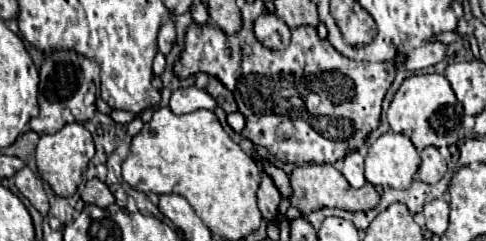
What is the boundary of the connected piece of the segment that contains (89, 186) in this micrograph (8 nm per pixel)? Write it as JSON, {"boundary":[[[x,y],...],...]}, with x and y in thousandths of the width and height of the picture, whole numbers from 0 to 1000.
{"boundary":[[[191,739],[191,747],[183,747],[175,763],[175,780],[167,797],[167,830],[175,846],[220,863],[220,855],[228,855],[237,838],[237,813],[228,805],[228,788],[204,739]]]}

